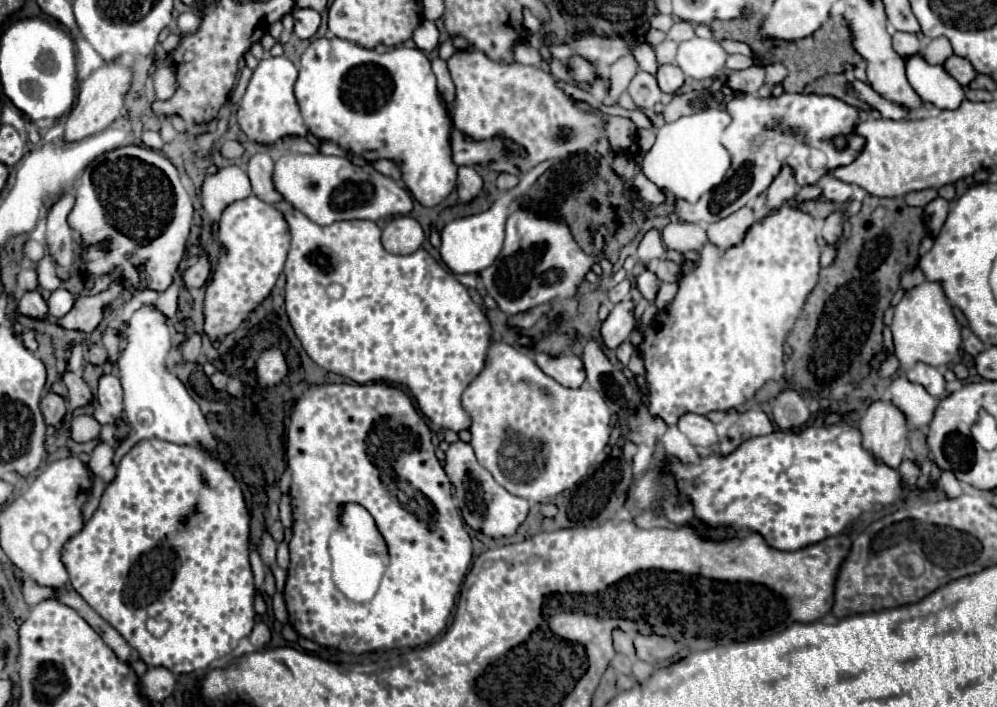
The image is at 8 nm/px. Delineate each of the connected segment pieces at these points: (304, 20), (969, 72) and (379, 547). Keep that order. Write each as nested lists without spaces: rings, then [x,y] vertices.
[[[295,9],[295,35],[301,39],[309,39],[317,33],[321,25],[321,15],[315,9]]]
[[[951,55],[943,65],[945,65],[945,69],[947,69],[961,85],[969,85],[969,83],[977,77],[975,67],[973,67],[965,57]]]
[[[347,503],[347,509],[343,505],[333,507],[335,515],[335,533],[331,533],[329,541],[329,557],[331,557],[331,575],[335,581],[335,587],[355,603],[367,603],[371,597],[375,597],[379,589],[379,581],[383,577],[383,569],[387,565],[387,549],[383,545],[383,539],[379,535],[379,529],[373,521],[373,517],[355,503]]]

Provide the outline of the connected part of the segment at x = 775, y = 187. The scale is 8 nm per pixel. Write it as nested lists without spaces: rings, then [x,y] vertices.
[[[785,165],[767,189],[767,203],[765,203],[767,211],[781,207],[791,197],[795,197],[795,193],[797,193],[797,183],[793,177],[793,169],[789,165]]]

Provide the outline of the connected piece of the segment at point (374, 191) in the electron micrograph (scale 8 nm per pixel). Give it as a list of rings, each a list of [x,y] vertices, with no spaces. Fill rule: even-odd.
[[[283,153],[275,161],[271,179],[275,191],[317,225],[353,219],[377,221],[391,215],[407,215],[413,209],[413,197],[405,187],[391,181],[391,177],[383,177],[371,163],[357,167],[347,157]]]

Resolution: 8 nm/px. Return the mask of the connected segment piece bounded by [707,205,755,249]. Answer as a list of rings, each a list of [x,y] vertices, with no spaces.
[[[743,207],[735,213],[731,213],[729,217],[725,217],[723,221],[711,223],[707,227],[707,237],[711,243],[715,243],[717,247],[731,247],[735,243],[743,241],[745,231],[755,223],[755,213],[751,207]]]

